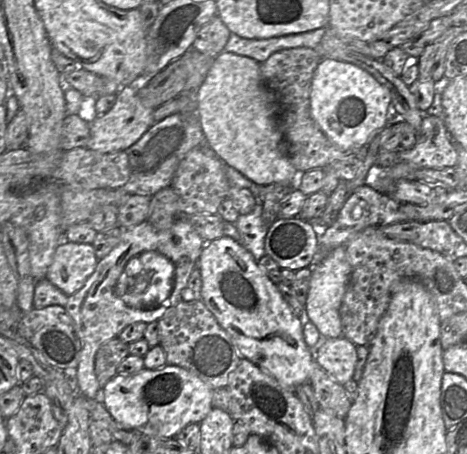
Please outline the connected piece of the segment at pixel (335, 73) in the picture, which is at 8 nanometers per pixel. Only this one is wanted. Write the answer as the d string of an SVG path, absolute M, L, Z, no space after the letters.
M322 58L310 86L311 115L327 138L342 150L357 150L386 127L391 95L366 70L348 62Z

